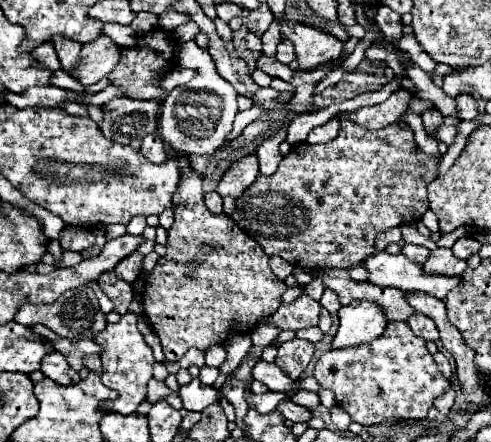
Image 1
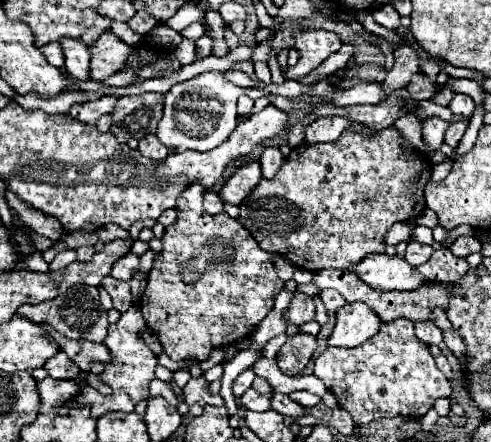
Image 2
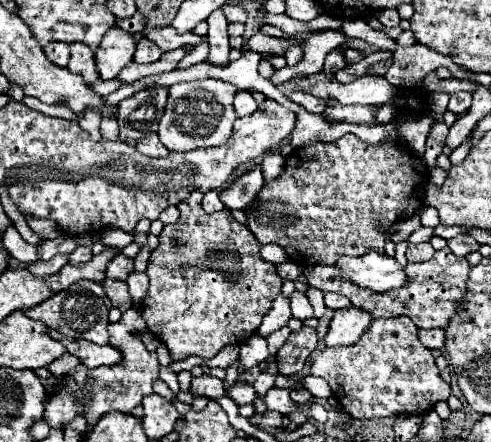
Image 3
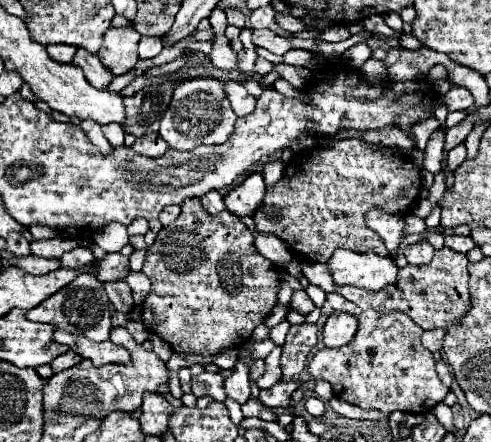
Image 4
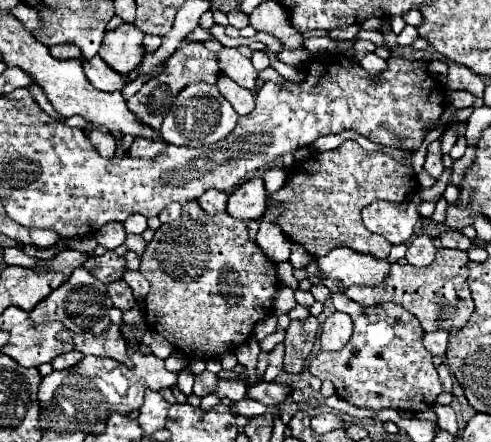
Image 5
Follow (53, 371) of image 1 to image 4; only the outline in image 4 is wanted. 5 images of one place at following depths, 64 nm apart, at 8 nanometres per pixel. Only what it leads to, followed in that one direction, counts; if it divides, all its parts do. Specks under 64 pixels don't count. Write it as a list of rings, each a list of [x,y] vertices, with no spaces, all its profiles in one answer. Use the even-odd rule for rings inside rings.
[[[68,350],[66,354],[60,354],[56,360],[52,360],[52,370],[54,372],[60,372],[60,370],[66,370],[66,368],[72,368],[72,366],[76,366],[76,364],[80,364],[82,362],[82,356],[80,354],[76,354],[76,352],[72,352],[72,350]]]

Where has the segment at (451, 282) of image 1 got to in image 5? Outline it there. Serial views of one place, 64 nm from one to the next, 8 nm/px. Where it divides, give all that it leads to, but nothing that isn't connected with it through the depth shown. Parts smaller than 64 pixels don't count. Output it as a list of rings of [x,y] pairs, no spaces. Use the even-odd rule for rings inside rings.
[[[334,248],[330,254],[316,258],[322,284],[330,292],[344,292],[354,284],[378,284],[388,276],[388,260],[358,254],[350,248]]]

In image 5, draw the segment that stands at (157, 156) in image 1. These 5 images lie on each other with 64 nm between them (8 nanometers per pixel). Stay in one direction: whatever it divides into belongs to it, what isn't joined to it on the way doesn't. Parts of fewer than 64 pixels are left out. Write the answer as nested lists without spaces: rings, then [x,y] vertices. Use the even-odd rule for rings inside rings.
[[[134,138],[128,154],[134,158],[154,158],[156,154],[160,154],[166,148],[164,142],[152,142],[148,138]]]

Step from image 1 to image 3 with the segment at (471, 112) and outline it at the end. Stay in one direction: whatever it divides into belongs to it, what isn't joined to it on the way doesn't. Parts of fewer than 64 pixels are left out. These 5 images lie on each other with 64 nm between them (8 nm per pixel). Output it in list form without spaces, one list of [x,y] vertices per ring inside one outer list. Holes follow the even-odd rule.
[[[456,92],[456,94],[450,96],[448,110],[454,112],[454,114],[458,114],[458,116],[462,116],[462,114],[468,112],[470,104],[472,104],[472,94],[470,92]]]

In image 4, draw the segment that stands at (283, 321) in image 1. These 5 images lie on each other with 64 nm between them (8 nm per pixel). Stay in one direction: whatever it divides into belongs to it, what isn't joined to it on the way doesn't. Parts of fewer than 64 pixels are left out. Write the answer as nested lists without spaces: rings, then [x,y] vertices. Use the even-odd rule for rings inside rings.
[[[296,290],[292,294],[292,308],[298,310],[298,312],[302,312],[302,314],[308,314],[314,308],[314,304],[312,304],[310,296],[304,290]]]

